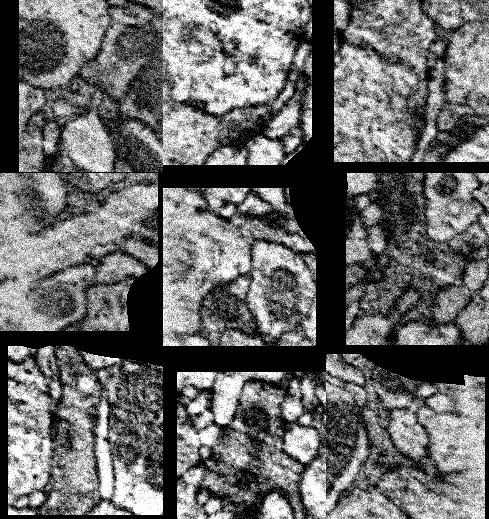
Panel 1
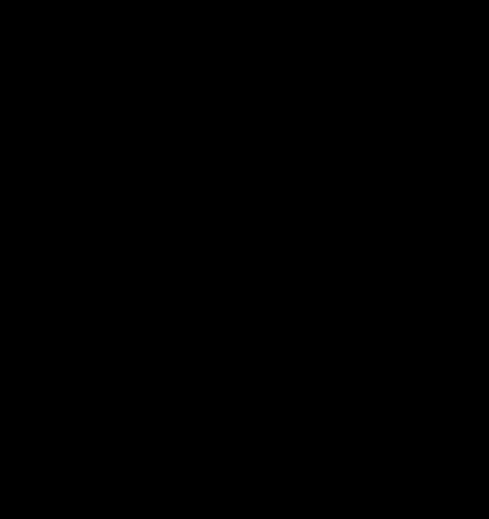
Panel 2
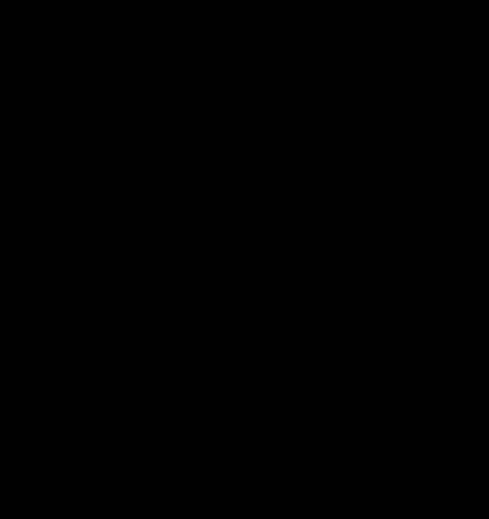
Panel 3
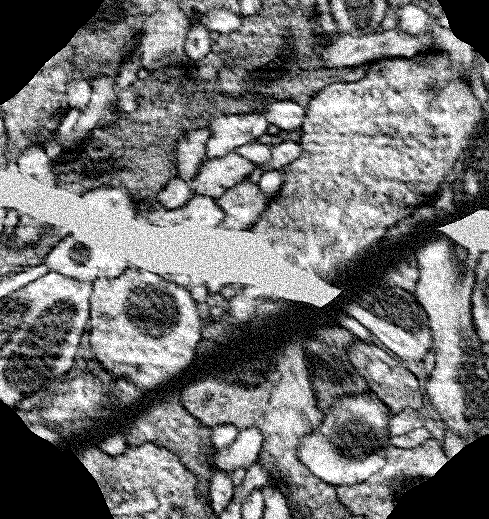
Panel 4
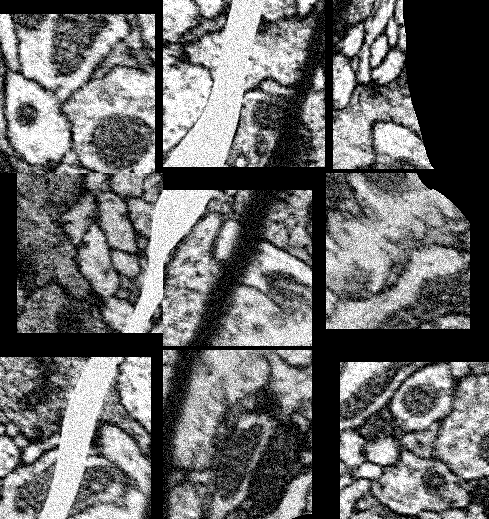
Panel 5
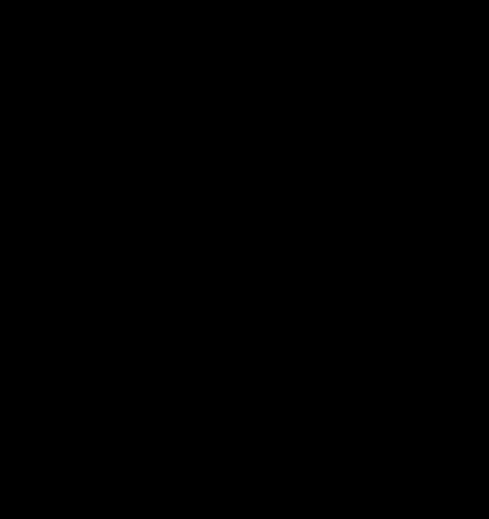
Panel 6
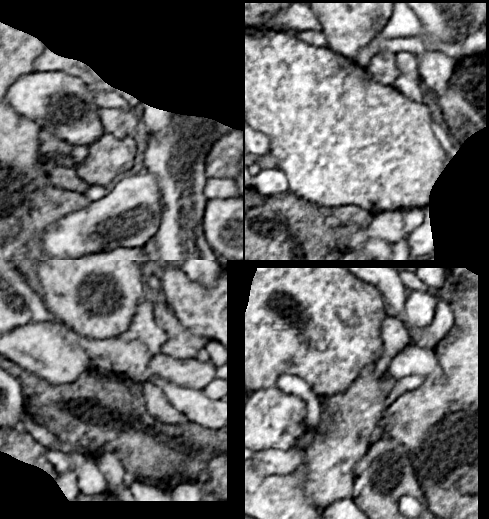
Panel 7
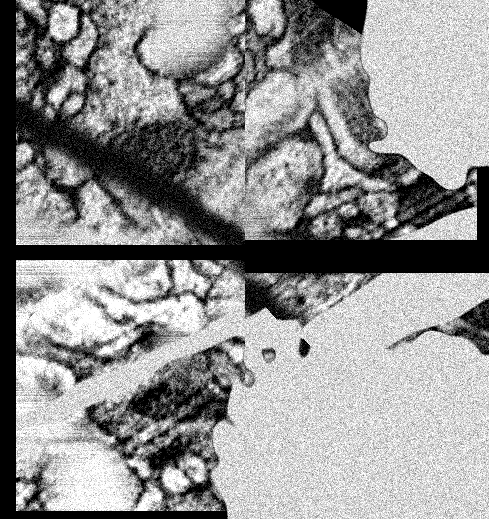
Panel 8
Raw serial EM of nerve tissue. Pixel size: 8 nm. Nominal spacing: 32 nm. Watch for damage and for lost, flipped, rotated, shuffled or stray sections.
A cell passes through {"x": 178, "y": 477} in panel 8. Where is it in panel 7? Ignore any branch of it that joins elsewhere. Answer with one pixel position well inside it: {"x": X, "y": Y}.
{"x": 91, "y": 480}

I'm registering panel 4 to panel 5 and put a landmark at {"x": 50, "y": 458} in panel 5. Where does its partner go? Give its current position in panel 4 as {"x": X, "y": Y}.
{"x": 338, "y": 4}

